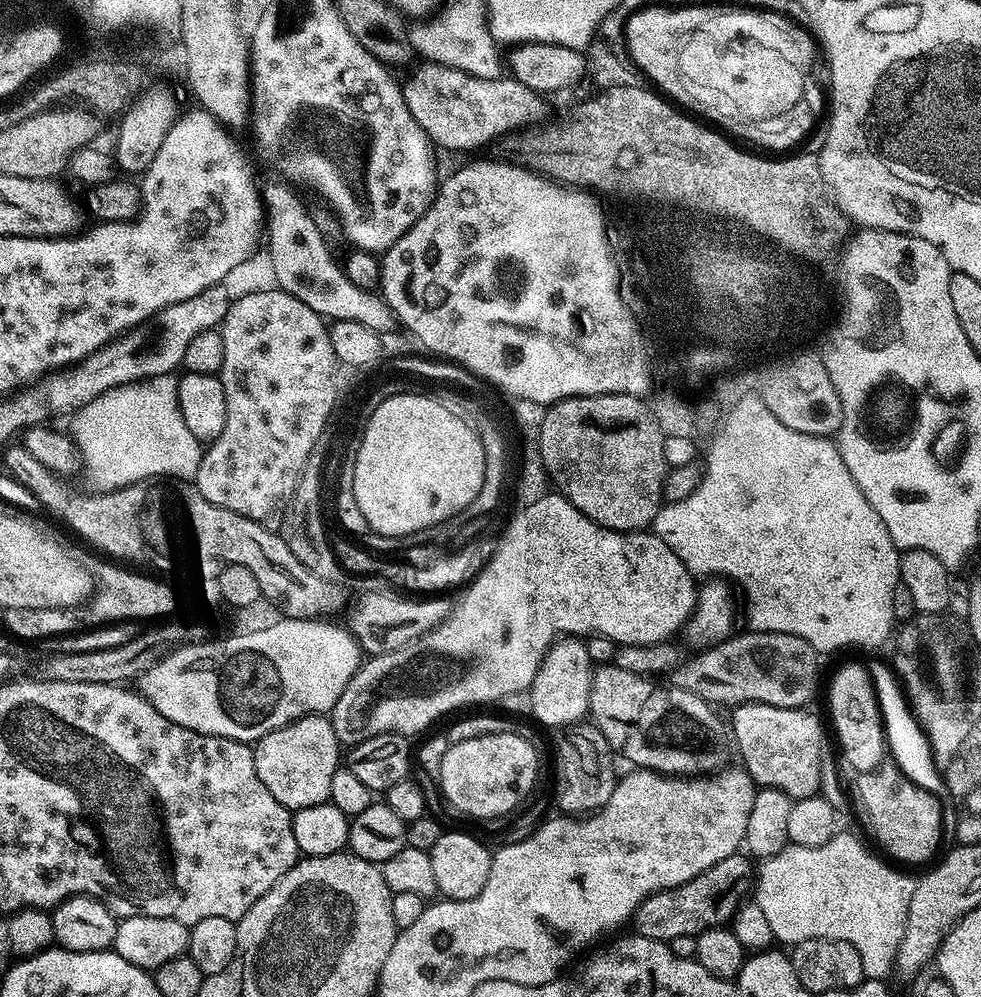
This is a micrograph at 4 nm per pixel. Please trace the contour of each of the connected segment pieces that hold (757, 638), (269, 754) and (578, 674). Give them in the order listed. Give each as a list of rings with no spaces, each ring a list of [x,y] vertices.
[[[754,632],[734,634],[712,648],[703,649],[694,654],[684,664],[679,664],[671,671],[669,683],[680,689],[702,698],[713,706],[733,708],[739,704],[762,704],[778,706],[779,708],[801,708],[807,704],[816,692],[820,678],[820,654],[810,646],[808,640],[797,635],[782,634],[781,632]]]
[[[317,714],[304,716],[300,720],[292,720],[286,726],[255,741],[252,753],[254,754],[254,770],[258,770],[258,778],[262,778],[266,790],[270,790],[270,794],[274,794],[274,798],[278,798],[282,806],[295,810],[329,803],[330,782],[337,768],[342,764],[342,745],[340,739],[336,737],[336,725],[327,715]]]
[[[572,634],[557,639],[545,654],[530,689],[532,712],[537,720],[535,723],[545,724],[551,730],[559,730],[583,721],[589,715],[588,695],[592,685],[593,667],[587,643],[583,639]]]

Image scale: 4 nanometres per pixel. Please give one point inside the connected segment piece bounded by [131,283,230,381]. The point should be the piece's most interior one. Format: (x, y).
(178, 324)

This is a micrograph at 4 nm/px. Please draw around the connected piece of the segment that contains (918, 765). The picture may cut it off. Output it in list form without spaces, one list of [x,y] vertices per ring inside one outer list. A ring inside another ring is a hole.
[[[880,660],[870,664],[870,675],[872,687],[876,690],[876,701],[880,703],[880,718],[884,722],[886,748],[891,759],[896,767],[902,770],[902,774],[906,778],[910,778],[910,782],[922,786],[922,790],[926,790],[940,801],[944,813],[943,835],[948,838],[955,837],[958,819],[958,811],[956,812],[956,804],[958,808],[957,797],[952,796],[946,786],[941,769],[932,756],[932,747],[928,741],[928,736],[916,721],[916,715],[912,713],[908,697],[902,691],[901,681],[894,675],[893,669],[889,665],[887,668]]]

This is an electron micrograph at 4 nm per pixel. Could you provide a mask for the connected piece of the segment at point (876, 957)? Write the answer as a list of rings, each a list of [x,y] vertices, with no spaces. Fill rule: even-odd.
[[[843,830],[837,831],[824,845],[804,846],[789,843],[778,854],[759,865],[754,880],[754,903],[770,921],[770,930],[777,941],[795,946],[813,940],[841,940],[850,942],[862,958],[862,970],[869,980],[889,979],[896,967],[898,946],[906,930],[910,898],[916,889],[916,880],[906,873],[883,864],[862,841]]]

